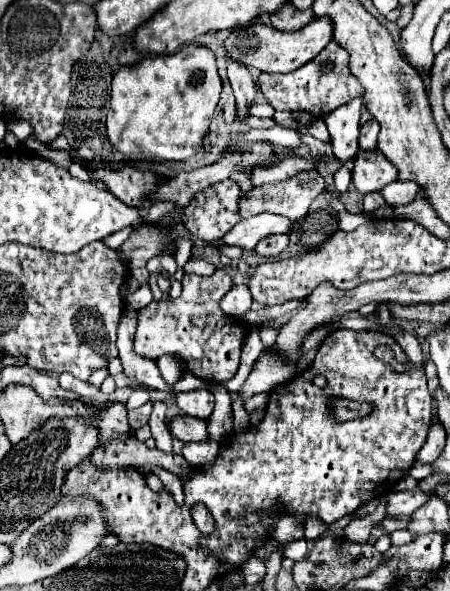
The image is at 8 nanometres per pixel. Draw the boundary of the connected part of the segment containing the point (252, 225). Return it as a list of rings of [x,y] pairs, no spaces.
[[[257,214],[251,216],[247,220],[241,220],[237,226],[231,228],[231,232],[227,232],[221,242],[223,246],[251,246],[251,250],[257,246],[257,242],[261,238],[265,238],[267,234],[277,234],[277,232],[289,232],[291,230],[291,220],[285,216],[277,216],[277,214]]]

